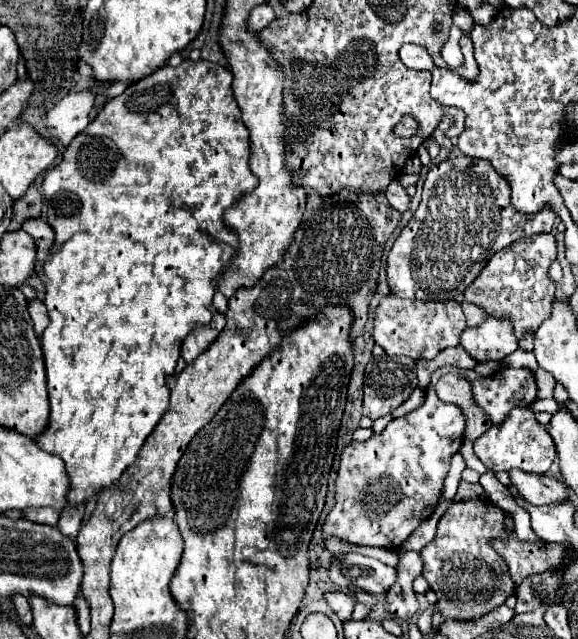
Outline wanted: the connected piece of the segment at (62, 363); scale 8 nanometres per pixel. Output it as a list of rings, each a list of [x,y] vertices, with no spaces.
[[[183,61],[179,67],[165,65],[157,69],[153,75],[139,79],[119,97],[113,97],[105,103],[101,113],[95,117],[81,135],[73,137],[63,153],[63,161],[47,171],[43,179],[43,197],[45,197],[45,221],[55,231],[55,243],[45,259],[43,275],[45,275],[45,307],[49,311],[49,327],[41,335],[41,347],[45,357],[45,373],[47,373],[47,391],[49,391],[49,423],[35,437],[37,447],[57,455],[65,461],[67,475],[71,479],[71,487],[67,493],[67,505],[79,507],[87,505],[93,497],[97,497],[103,489],[111,487],[129,463],[137,457],[141,443],[145,443],[145,435],[153,431],[165,407],[169,407],[169,387],[167,377],[175,373],[175,365],[179,359],[179,345],[197,327],[203,327],[211,321],[213,309],[213,293],[217,283],[231,263],[237,251],[237,235],[233,235],[223,223],[223,211],[239,201],[245,193],[251,193],[257,187],[257,177],[251,173],[249,155],[249,131],[241,119],[241,111],[237,107],[233,89],[233,73],[215,63],[215,75],[209,71],[209,63],[205,61]]]

